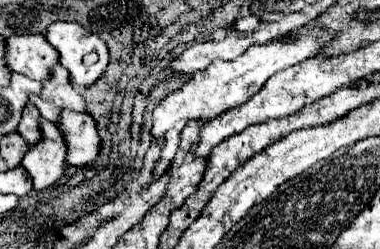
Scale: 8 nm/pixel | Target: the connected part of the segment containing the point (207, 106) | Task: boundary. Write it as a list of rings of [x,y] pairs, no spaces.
[[[300,28],[302,36],[294,42],[290,40],[274,40],[270,44],[264,46],[250,46],[242,56],[234,58],[234,60],[214,60],[212,64],[208,64],[204,70],[198,70],[184,86],[180,86],[176,92],[168,94],[162,98],[162,102],[154,108],[152,112],[152,144],[156,142],[164,142],[164,148],[160,152],[160,160],[152,172],[152,180],[156,182],[170,166],[178,144],[180,144],[180,132],[184,130],[184,126],[190,120],[212,120],[218,114],[236,108],[240,104],[240,94],[244,98],[252,98],[254,94],[260,92],[260,88],[266,84],[266,80],[270,76],[274,76],[280,70],[286,70],[288,66],[294,66],[306,58],[316,56],[316,52],[334,38],[334,32],[328,30],[306,30]]]

